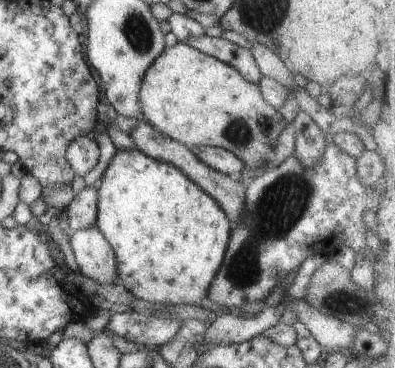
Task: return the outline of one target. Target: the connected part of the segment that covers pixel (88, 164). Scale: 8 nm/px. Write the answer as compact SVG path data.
M87 135L78 136L66 150L66 160L75 175L86 177L100 160L100 148L96 140Z

